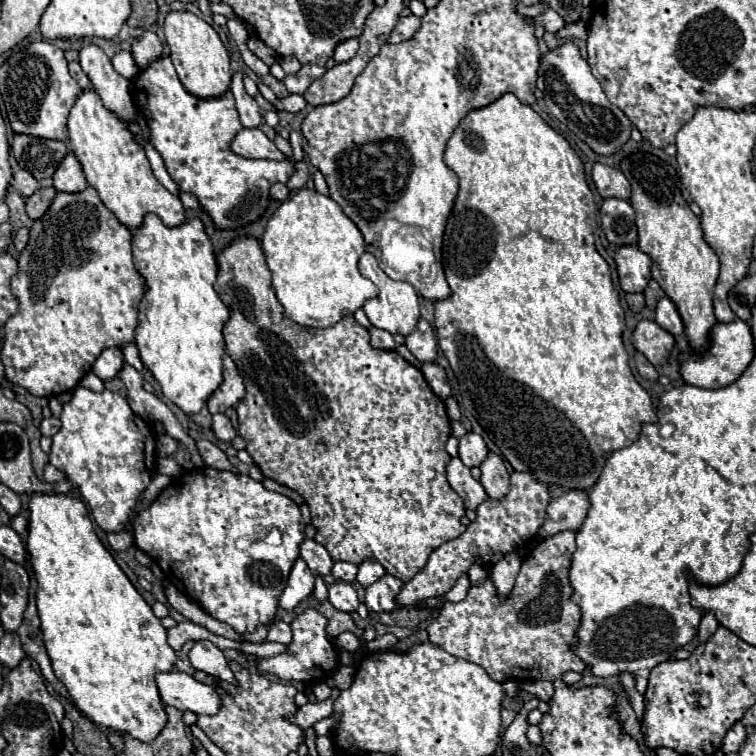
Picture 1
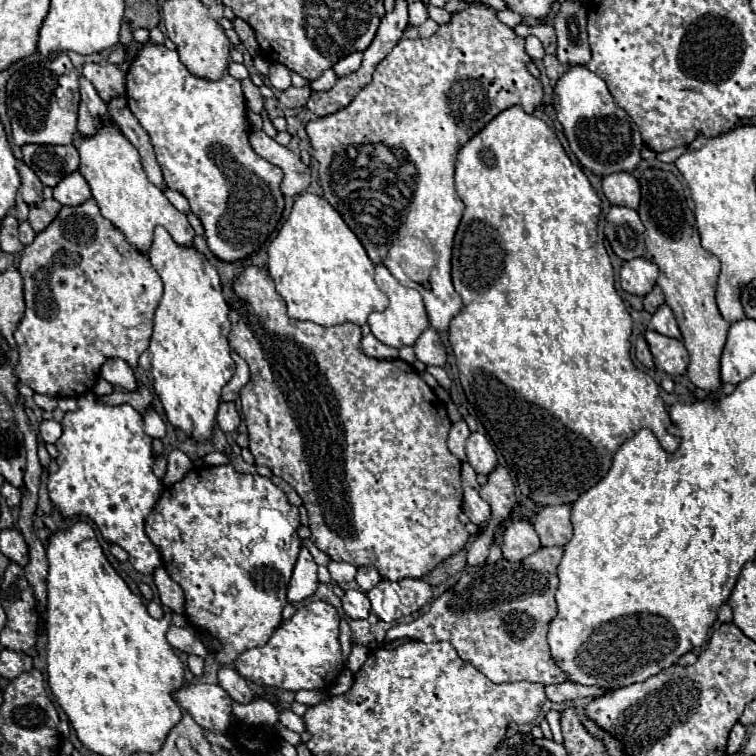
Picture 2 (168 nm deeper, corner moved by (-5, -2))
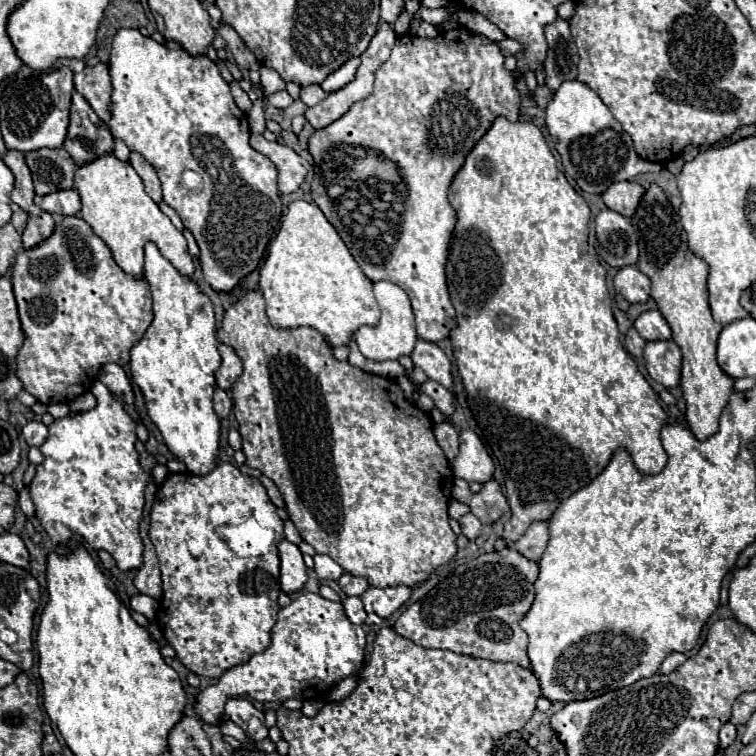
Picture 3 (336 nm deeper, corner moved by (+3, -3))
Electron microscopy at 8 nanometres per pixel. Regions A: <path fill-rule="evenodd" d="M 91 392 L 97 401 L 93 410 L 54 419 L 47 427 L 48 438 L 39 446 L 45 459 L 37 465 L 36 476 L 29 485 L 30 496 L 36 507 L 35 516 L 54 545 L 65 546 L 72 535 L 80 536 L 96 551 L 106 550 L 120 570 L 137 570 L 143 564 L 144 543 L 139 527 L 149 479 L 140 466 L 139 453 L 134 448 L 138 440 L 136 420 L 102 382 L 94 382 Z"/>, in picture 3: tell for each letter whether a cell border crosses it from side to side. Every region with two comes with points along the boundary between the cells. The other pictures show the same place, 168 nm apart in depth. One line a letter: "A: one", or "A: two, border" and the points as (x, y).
A: one

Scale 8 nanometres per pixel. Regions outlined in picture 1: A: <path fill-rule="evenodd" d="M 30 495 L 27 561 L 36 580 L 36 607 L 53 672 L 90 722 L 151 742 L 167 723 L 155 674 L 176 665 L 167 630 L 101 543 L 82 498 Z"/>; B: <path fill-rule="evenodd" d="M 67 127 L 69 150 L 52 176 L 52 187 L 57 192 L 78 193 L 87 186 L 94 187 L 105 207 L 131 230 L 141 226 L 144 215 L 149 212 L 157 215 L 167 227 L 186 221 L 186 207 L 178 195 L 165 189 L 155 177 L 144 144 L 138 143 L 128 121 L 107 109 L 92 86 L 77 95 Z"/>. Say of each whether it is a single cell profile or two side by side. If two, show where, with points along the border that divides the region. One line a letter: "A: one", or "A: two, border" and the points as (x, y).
A: one
B: two, border (69, 150), (80, 164), (88, 185)

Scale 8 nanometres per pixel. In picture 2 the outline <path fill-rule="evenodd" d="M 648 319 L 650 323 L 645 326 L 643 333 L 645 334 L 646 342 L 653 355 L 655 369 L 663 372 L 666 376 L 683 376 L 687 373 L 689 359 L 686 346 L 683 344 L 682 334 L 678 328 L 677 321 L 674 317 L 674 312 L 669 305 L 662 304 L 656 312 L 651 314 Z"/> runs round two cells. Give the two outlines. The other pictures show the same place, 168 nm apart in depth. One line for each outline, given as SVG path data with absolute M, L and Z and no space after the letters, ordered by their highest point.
M660 305L656 312L651 314L648 319L650 319L650 323L645 326L645 329L661 333L661 335L666 335L666 337L678 339L678 341L683 340L680 328L678 328L674 317L674 312L672 312L669 305Z
M644 329L643 333L653 355L656 370L670 377L687 373L689 354L683 340L678 341L647 329Z

